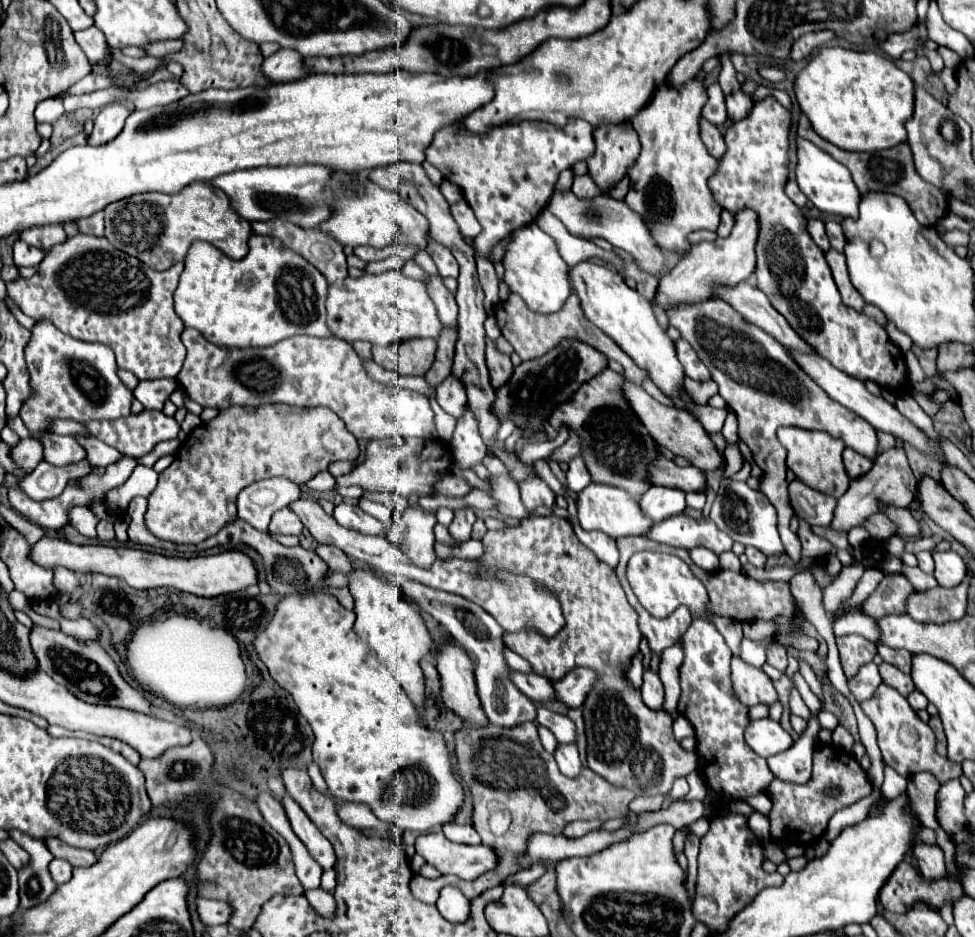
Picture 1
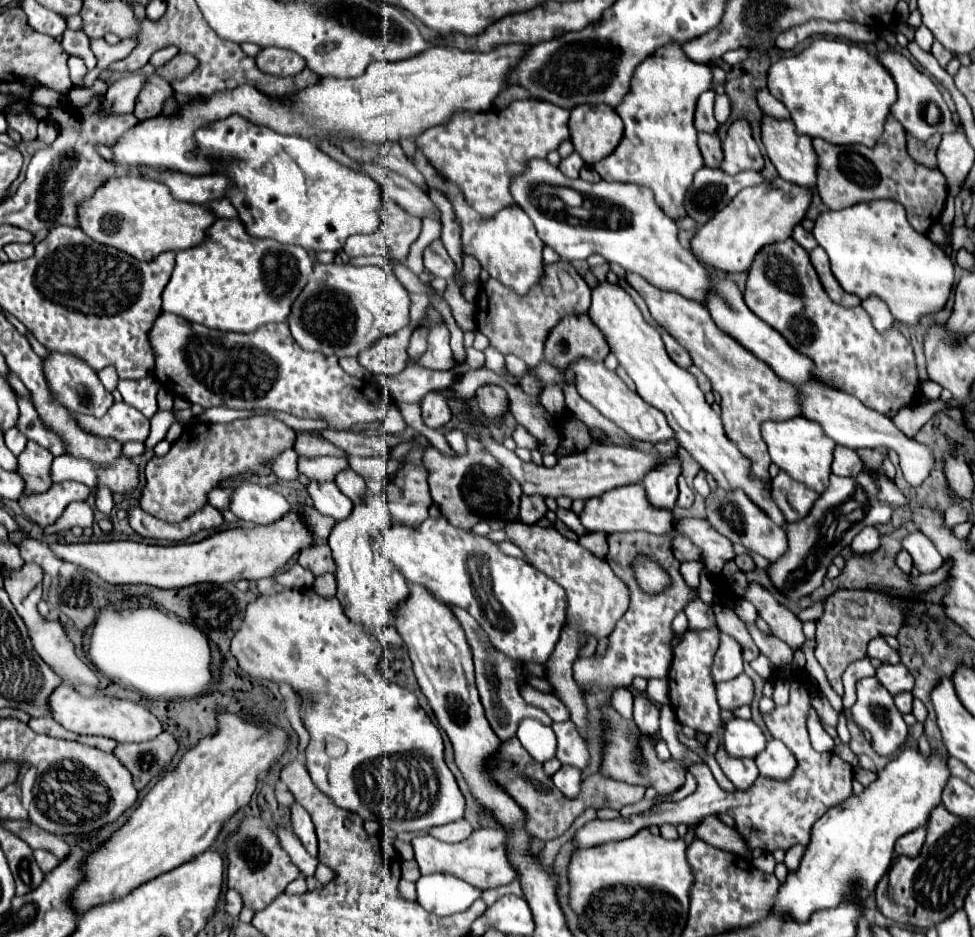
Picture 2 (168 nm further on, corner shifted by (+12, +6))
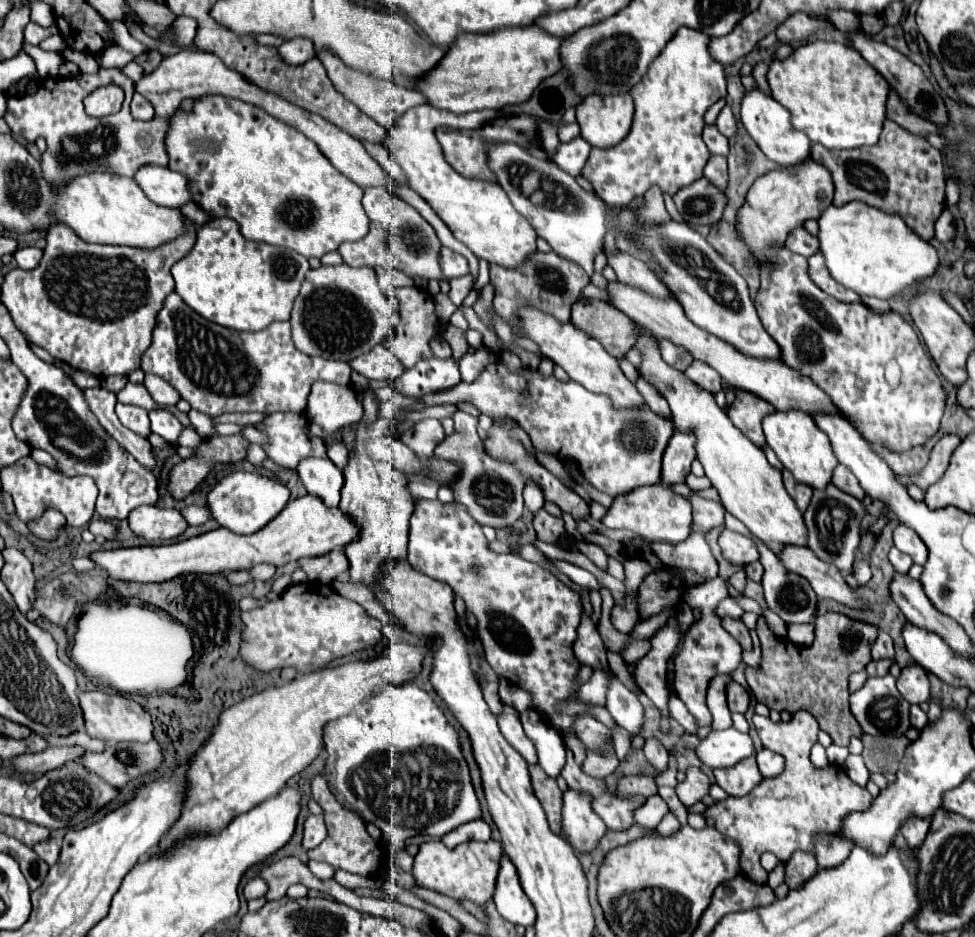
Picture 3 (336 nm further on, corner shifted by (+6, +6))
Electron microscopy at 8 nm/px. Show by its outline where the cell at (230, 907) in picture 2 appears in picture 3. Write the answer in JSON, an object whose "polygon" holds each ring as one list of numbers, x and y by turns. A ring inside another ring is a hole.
{"polygon":[[252,878,252,880,244,886,244,892,242,892,242,894,244,894,246,900,254,900,254,898,264,896,266,890,268,890,268,886,266,886,266,882,264,882,262,878]]}

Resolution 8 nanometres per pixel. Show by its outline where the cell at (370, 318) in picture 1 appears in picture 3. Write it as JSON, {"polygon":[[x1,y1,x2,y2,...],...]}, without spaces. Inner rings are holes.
{"polygon":[[348,264,320,266,316,270,308,270,300,294,294,300,290,324,292,324,292,340,300,352,308,356,350,362,354,360,354,356,366,354,370,348,374,348,376,344,384,342,386,336,390,336,390,328,398,324,398,300,386,294,386,290,380,286,376,278,374,268,350,268]]}

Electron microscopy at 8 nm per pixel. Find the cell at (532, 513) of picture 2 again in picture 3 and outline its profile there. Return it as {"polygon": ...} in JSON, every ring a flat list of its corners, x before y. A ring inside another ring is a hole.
{"polygon":[[540,508,534,514,534,530,542,542,554,544,564,534,564,522,552,514,548,514,544,508]]}

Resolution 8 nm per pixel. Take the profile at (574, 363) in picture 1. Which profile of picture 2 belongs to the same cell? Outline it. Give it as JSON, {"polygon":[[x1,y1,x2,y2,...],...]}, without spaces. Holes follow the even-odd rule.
{"polygon":[[588,314,564,316,552,328,544,348,544,360,560,368,566,368,578,356,586,356,594,362,604,362,608,354,608,342]]}

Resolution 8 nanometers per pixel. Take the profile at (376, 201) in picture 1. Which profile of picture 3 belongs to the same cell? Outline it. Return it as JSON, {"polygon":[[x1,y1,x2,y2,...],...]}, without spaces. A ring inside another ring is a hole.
{"polygon":[[202,96,198,100,194,100,194,112,192,114,184,114,184,112,176,112,166,136,166,148,170,154,170,162,168,166,176,172,182,172,188,176,190,184,192,184,192,200,198,202,200,208,204,208,208,214,212,216,230,216,232,220,236,220,240,224,240,232,246,240,254,240,254,242,264,242,264,244,272,244,272,246,284,246,284,248,292,248,296,252,300,252,302,256,324,256,326,252,336,250,342,242,348,240,360,240,362,236,366,236,370,220,362,208,362,188,358,184,354,184,350,178,342,176,342,172,338,172,330,160,320,152,320,148,306,138,302,132,298,132,294,126,288,126,284,122,280,122,278,118,270,116,266,110,254,106,254,104,246,104,238,98,228,98,228,96]]}

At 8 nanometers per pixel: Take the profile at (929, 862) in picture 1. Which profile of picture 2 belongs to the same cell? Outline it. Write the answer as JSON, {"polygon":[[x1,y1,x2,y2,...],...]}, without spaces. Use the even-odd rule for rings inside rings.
{"polygon":[[916,828,916,830,900,836,900,840,896,842,896,854,918,856,918,852,924,844,924,836,926,836,926,828]]}

